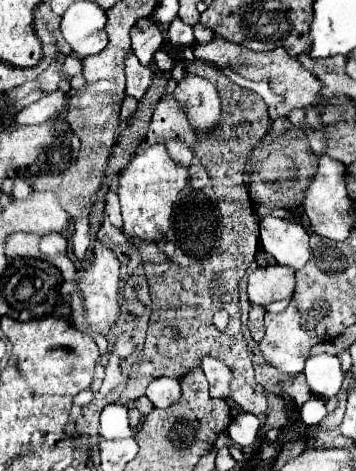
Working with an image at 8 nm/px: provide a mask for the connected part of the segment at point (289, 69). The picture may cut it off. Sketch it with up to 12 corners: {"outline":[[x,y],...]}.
{"outline":[[214,37],[196,59],[268,81],[280,117],[318,103],[320,81],[282,47],[258,53]]}

